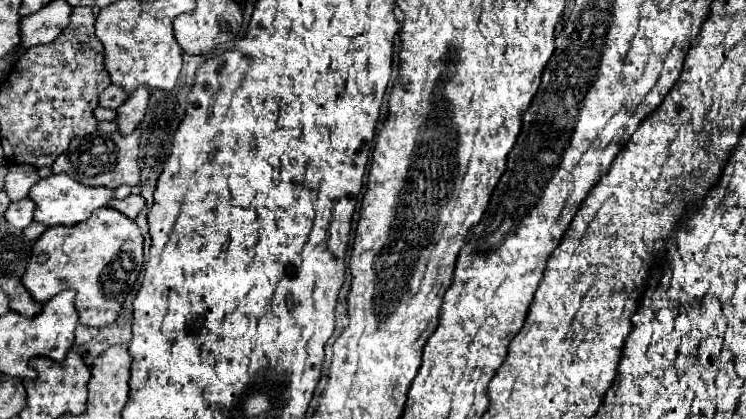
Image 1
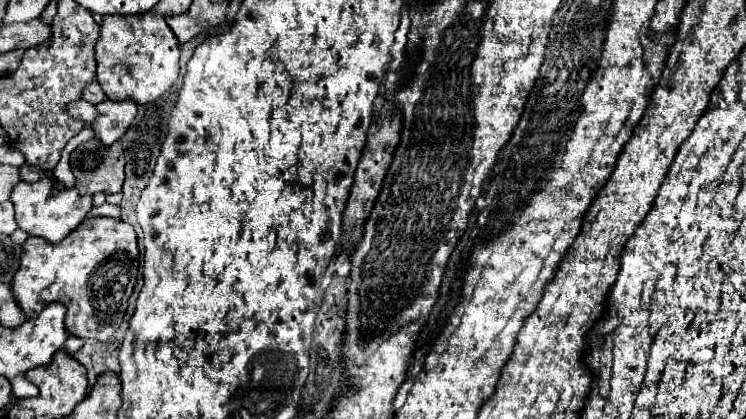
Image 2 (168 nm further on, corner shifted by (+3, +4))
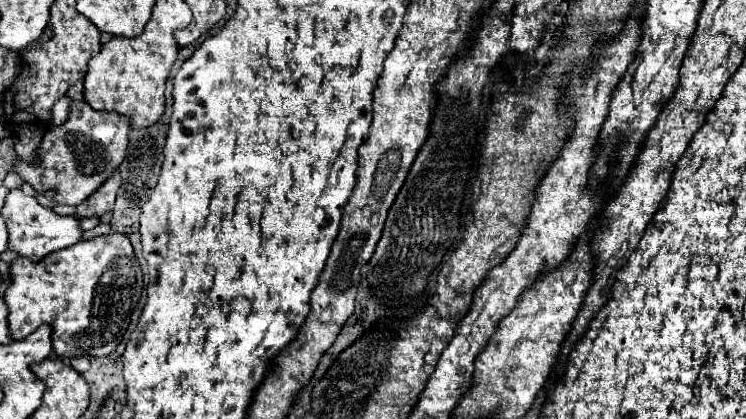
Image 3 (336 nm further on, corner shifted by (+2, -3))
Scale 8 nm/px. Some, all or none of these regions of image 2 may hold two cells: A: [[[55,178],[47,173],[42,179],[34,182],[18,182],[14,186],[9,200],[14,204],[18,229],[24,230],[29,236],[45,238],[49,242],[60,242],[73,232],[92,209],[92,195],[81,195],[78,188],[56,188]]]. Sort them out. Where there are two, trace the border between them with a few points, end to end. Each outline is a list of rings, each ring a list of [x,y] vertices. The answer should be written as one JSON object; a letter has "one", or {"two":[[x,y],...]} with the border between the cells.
{"A":"one"}

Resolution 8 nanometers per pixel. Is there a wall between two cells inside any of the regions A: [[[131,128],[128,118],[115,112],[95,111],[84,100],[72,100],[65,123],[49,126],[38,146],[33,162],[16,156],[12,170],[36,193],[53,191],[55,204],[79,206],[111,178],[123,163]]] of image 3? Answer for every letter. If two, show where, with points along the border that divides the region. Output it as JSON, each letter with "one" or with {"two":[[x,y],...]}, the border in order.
{"A":"one"}

